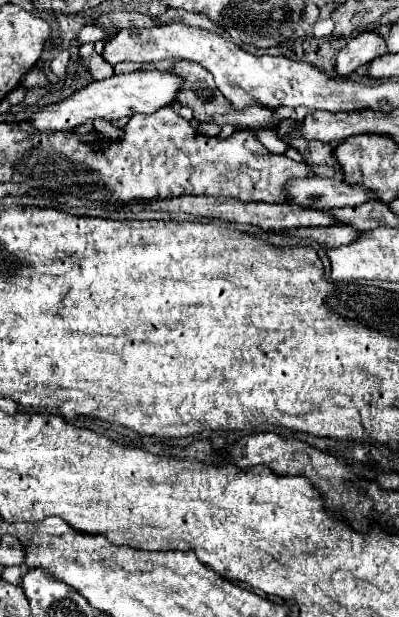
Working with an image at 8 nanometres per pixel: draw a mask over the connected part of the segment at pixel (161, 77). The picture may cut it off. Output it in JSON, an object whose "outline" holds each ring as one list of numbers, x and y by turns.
{"outline":[[134,71,134,73,124,73,124,75,112,75,110,79,102,81,92,81,84,89,78,89,70,97,48,105,42,111,36,111,28,121,32,127,40,133,70,133,84,125,88,119,106,119,106,121,116,121,122,117,132,117,136,113,156,113,158,109,172,105,176,93,180,91,180,77,168,73,168,71]]}

